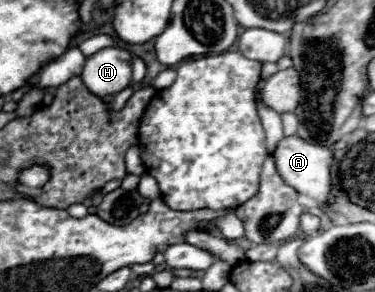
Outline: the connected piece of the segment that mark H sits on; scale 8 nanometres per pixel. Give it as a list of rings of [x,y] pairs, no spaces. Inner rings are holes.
[[[105,47],[87,57],[81,81],[93,95],[105,99],[123,91],[131,83],[131,65],[131,51],[121,47]]]

